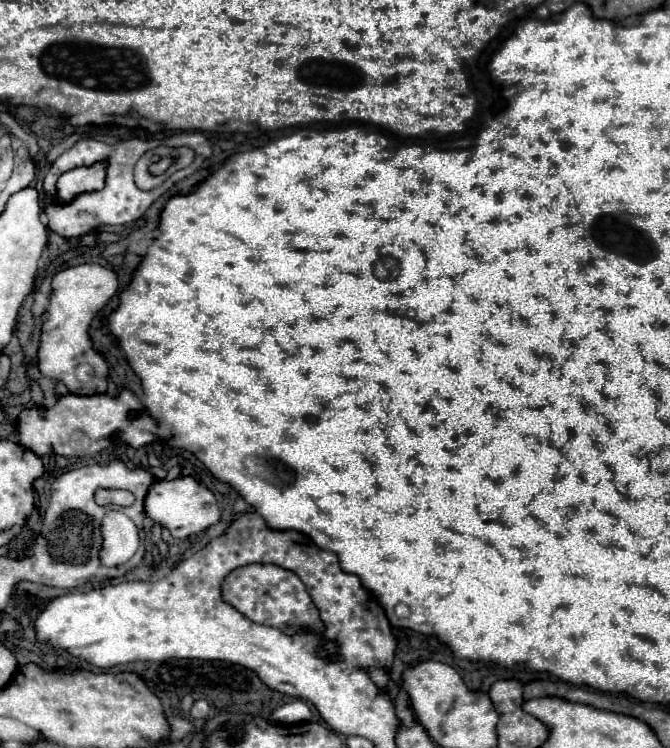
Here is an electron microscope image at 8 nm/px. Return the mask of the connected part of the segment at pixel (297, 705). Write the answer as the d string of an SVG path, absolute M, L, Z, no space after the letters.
M293 699L289 703L279 705L269 715L275 723L299 723L299 721L311 721L311 709L303 699Z

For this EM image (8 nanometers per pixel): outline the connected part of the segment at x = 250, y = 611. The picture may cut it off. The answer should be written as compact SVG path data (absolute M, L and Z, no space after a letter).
M253 563L239 567L231 571L223 581L223 599L231 603L235 609L239 609L245 617L249 617L255 623L281 627L287 633L295 633L299 627L309 625L313 629L321 629L319 613L311 603L311 597L301 583L301 579L277 565L263 565Z

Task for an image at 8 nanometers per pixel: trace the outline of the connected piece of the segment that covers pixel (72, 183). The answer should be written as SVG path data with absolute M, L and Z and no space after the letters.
M95 163L95 167L75 167L75 171L63 173L55 185L55 203L71 203L75 195L83 195L87 191L101 191L105 175L107 167L103 167L103 163Z

